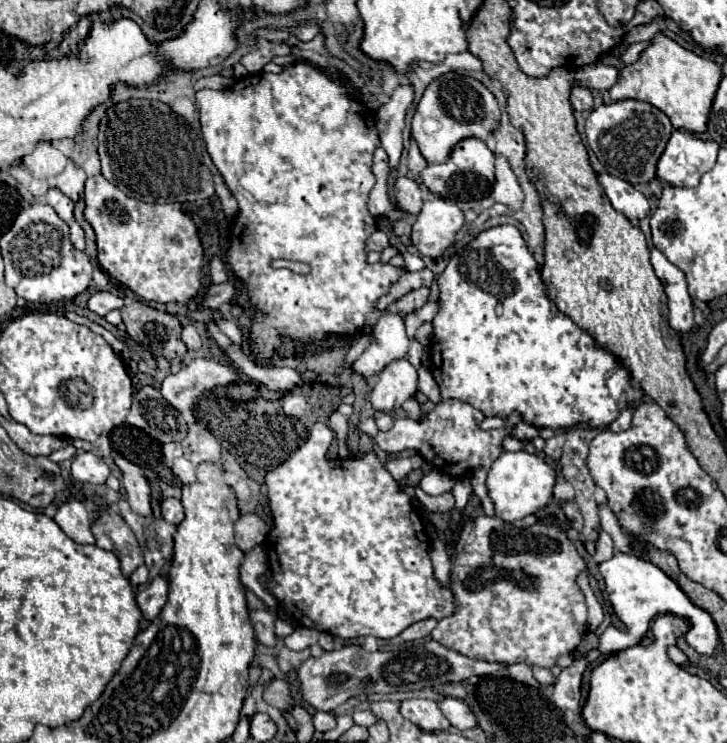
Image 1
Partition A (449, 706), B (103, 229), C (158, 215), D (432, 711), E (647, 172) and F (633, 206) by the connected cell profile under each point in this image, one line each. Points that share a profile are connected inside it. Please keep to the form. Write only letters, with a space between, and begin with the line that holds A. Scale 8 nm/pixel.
A
B C
D
E
F

